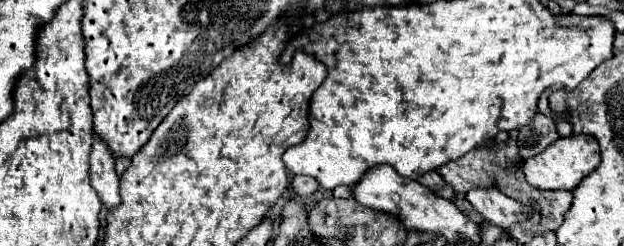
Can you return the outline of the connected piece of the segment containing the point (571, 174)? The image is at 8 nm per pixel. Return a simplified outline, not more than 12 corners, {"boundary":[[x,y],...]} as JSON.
{"boundary":[[593,136],[557,138],[523,162],[533,188],[573,190],[601,162]]}

